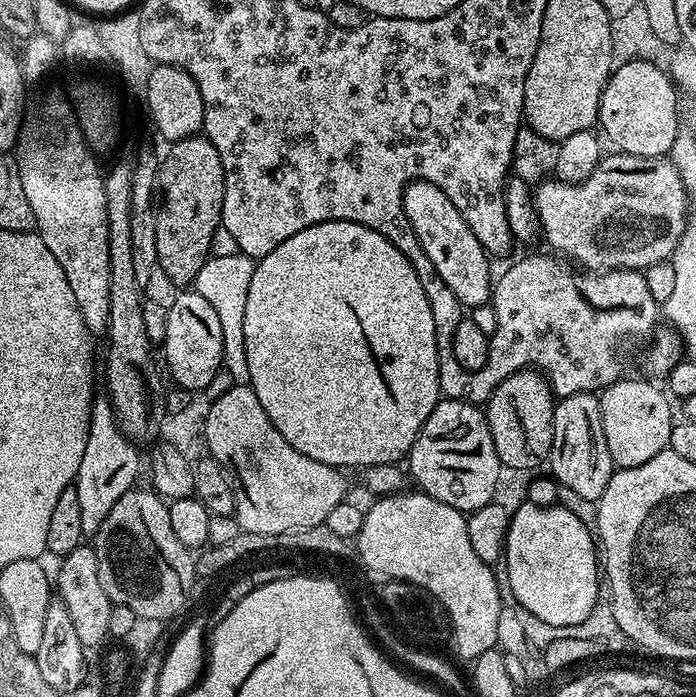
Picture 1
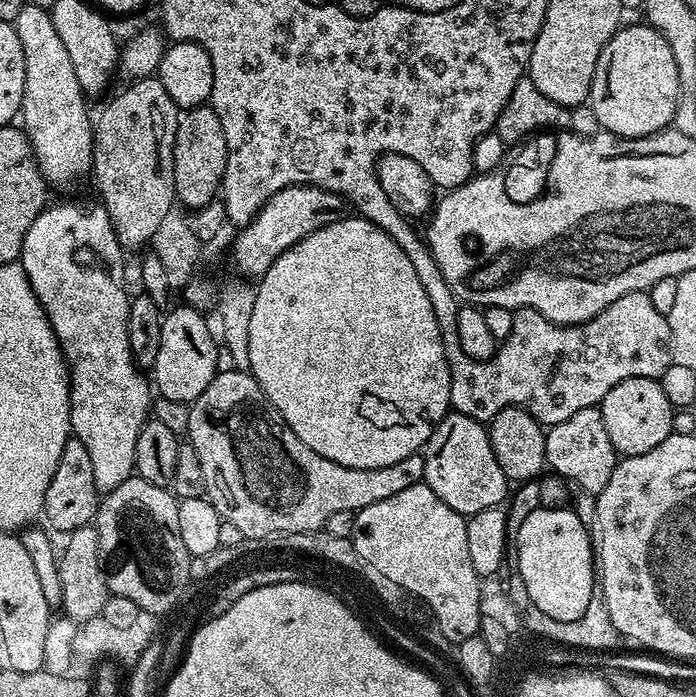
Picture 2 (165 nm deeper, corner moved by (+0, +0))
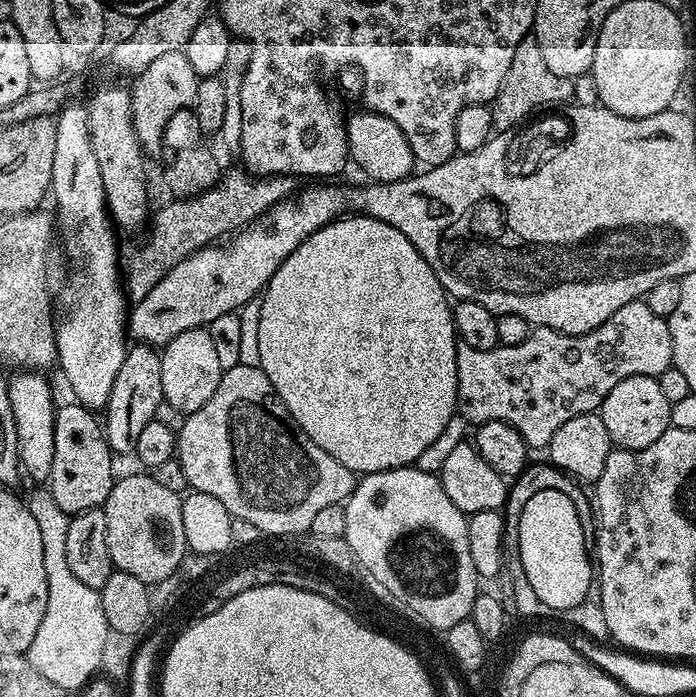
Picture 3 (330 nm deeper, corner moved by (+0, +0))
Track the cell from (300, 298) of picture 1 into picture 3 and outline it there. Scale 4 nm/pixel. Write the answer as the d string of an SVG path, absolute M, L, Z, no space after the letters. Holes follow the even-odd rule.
M348 214L322 226L290 258L278 266L274 278L270 278L267 288L262 293L258 307L258 354L260 368L270 378L274 390L282 398L286 410L302 426L302 430L315 444L322 446L330 458L338 458L342 466L351 472L367 474L369 472L385 472L391 468L406 468L415 465L416 459L446 430L450 418L457 415L456 387L458 386L458 370L456 369L456 345L458 337L454 318L452 317L453 301L445 292L442 282L438 282L438 274L430 270L430 262L414 250L414 242L402 234L402 230L394 230L386 222L376 220L373 216Z

